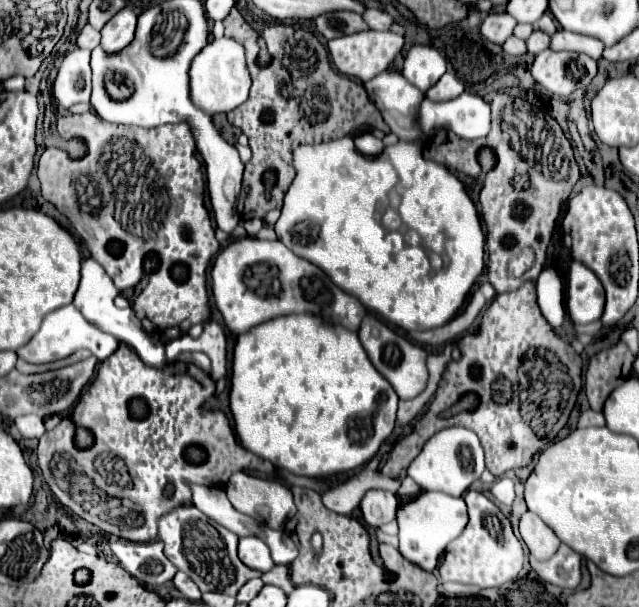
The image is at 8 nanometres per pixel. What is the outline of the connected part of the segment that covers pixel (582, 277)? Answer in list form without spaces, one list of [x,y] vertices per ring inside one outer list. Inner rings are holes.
[[[572,260],[566,276],[566,308],[574,324],[590,324],[602,318],[604,288],[600,278],[582,262]]]

